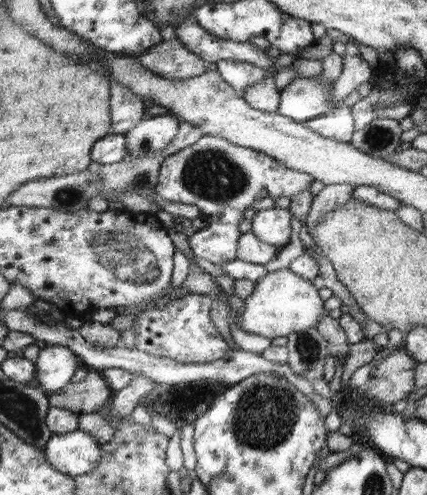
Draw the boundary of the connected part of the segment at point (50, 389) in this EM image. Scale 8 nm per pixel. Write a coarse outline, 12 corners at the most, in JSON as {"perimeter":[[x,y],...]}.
{"perimeter":[[49,344],[35,361],[35,380],[47,394],[72,383],[79,356]]}

